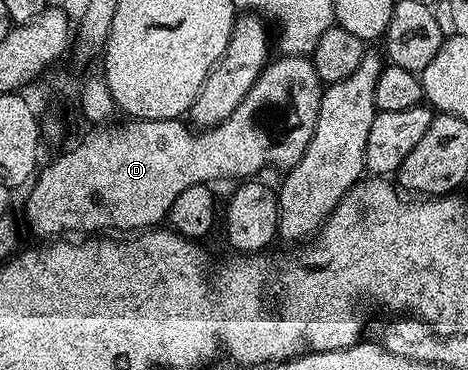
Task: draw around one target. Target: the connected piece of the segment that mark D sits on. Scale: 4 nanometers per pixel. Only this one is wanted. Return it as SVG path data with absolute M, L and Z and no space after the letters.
M309 57L276 58L262 71L256 84L248 88L248 96L244 96L244 100L236 104L236 110L228 116L228 120L220 124L194 129L177 118L140 118L127 121L127 126L107 125L105 128L95 129L98 130L95 134L88 135L79 146L60 155L51 166L43 165L40 173L33 179L29 187L30 195L26 198L26 222L30 225L31 232L38 237L35 239L42 240L47 236L82 236L87 232L149 230L167 221L176 196L180 196L184 188L215 184L221 178L246 180L251 176L261 175L258 173L265 166L275 166L279 172L285 172L296 165L308 148L308 140L312 140L324 86L318 81L314 63Z

